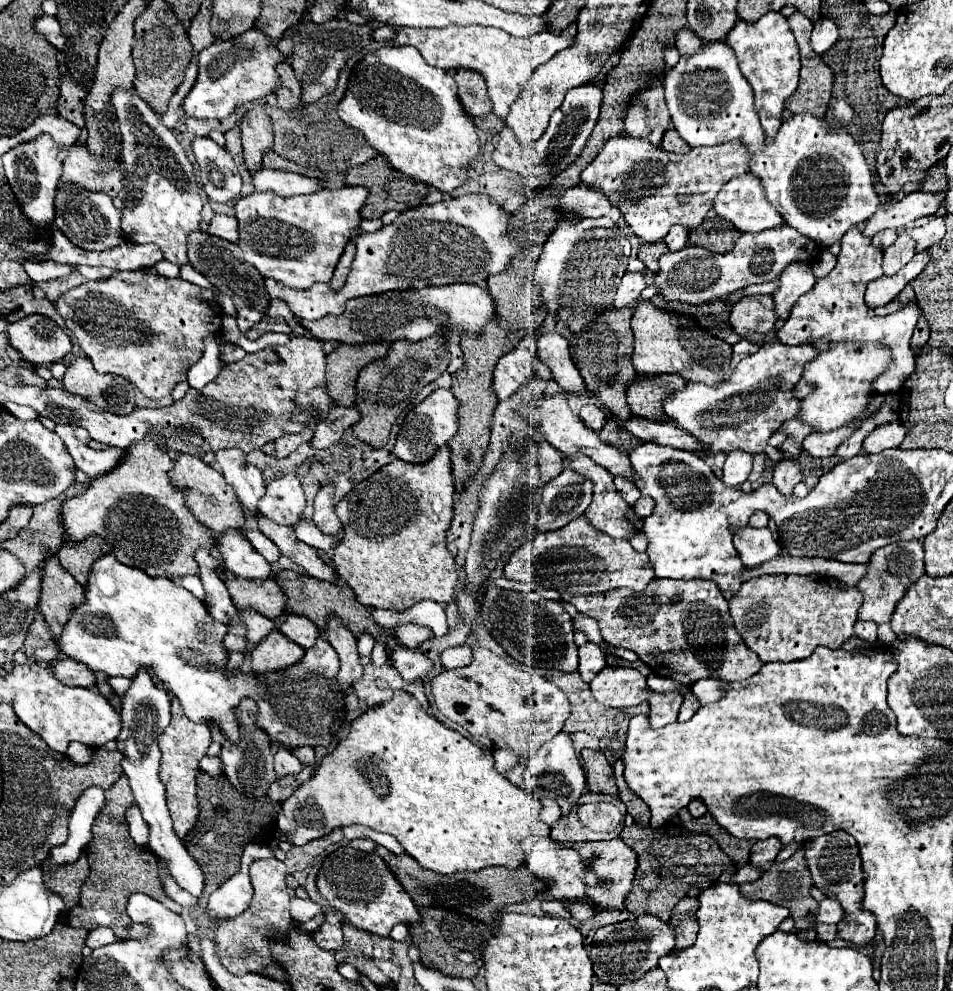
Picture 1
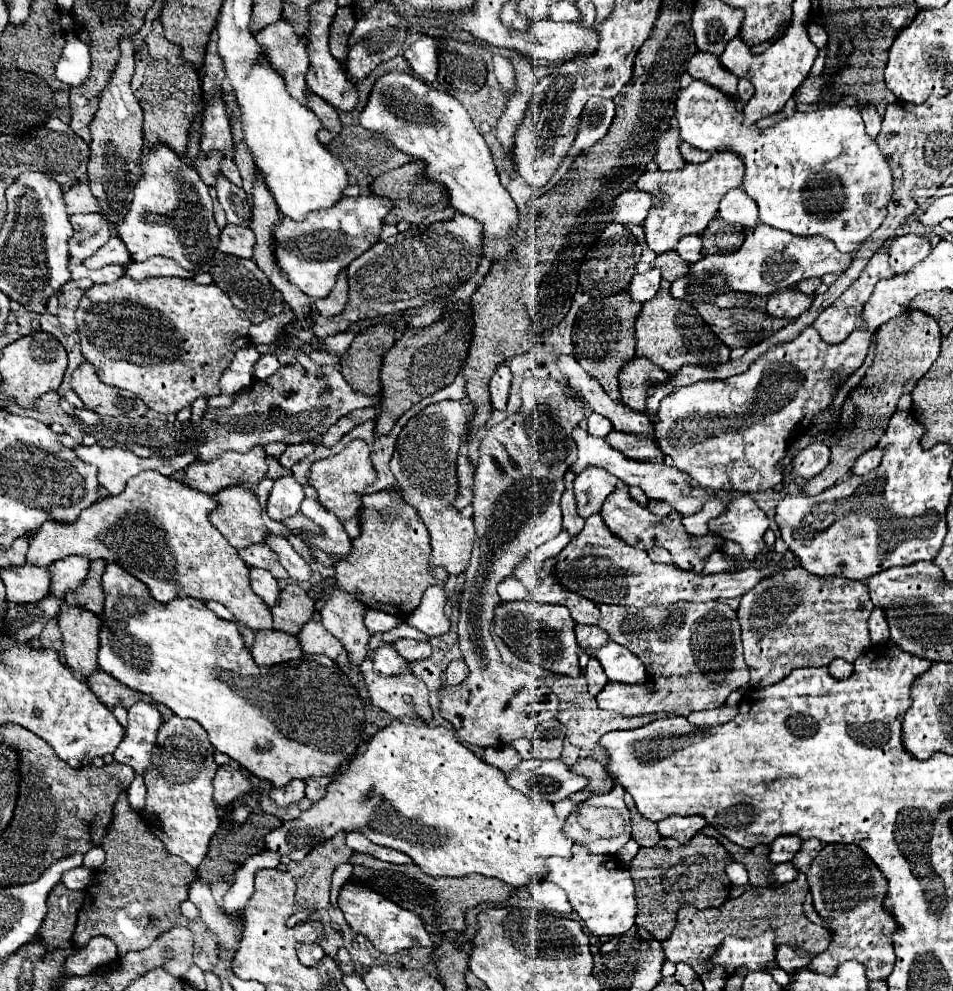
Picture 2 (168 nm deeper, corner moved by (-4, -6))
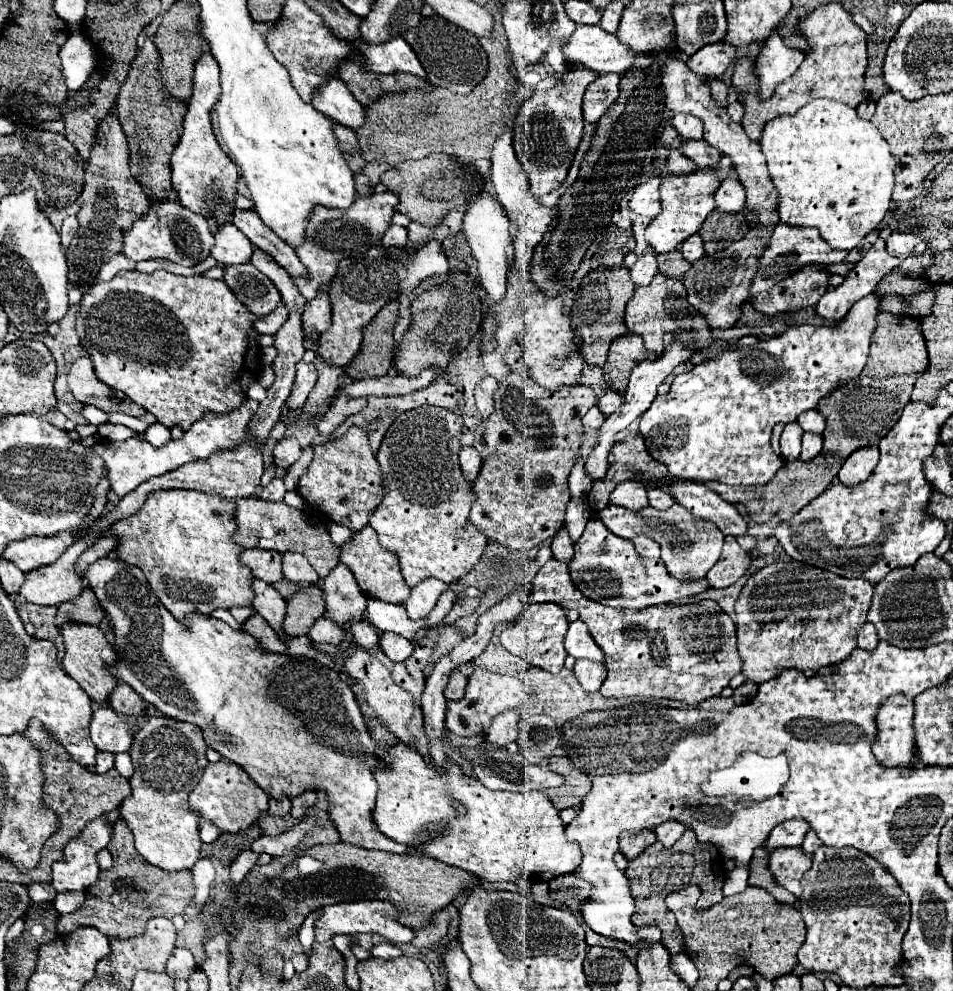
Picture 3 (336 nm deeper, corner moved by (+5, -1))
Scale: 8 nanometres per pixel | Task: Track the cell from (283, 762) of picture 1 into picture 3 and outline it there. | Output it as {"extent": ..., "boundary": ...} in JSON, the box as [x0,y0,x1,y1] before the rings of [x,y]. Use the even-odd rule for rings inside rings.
{"extent":[268,801,290,817],"boundary":[[[270,801],[268,813],[274,817],[286,817],[290,813],[290,801]]]}

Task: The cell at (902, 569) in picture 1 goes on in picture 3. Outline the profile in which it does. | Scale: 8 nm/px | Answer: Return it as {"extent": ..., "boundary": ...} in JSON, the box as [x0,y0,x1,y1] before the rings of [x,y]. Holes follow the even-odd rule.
{"extent":[858,623,878,651],"boundary":[[[866,623],[866,625],[858,631],[858,647],[864,649],[864,651],[872,651],[872,649],[876,649],[876,645],[878,645],[876,629],[874,629],[870,623]]]}

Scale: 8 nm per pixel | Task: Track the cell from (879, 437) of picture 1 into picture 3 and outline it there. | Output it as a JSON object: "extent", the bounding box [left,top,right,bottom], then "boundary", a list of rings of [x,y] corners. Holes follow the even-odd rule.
{"extent":[838,447,880,487],"boundary":[[[862,447],[862,449],[854,451],[842,465],[842,469],[838,473],[838,481],[846,487],[860,485],[874,473],[878,461],[880,461],[878,447]]]}

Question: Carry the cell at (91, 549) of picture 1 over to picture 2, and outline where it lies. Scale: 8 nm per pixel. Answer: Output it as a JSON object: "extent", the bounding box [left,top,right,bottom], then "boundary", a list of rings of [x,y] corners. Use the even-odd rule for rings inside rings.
{"extent":[65,560,107,616],"boundary":[[[93,560],[89,566],[89,574],[87,578],[81,582],[81,586],[73,592],[67,592],[65,600],[69,600],[69,604],[75,606],[83,606],[87,610],[91,610],[93,614],[101,616],[103,612],[103,590],[101,590],[101,576],[105,572],[107,562],[105,560]]]}

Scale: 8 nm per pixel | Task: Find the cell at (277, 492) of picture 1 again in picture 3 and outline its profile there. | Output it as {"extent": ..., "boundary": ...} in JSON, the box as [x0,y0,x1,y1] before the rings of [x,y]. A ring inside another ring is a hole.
{"extent":[260,477,286,501],"boundary":[[[274,477],[274,479],[264,487],[260,499],[264,499],[264,501],[282,501],[282,499],[284,499],[284,493],[286,493],[286,487],[284,487],[282,479]]]}

